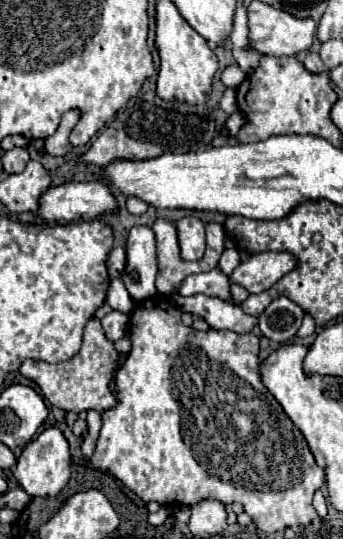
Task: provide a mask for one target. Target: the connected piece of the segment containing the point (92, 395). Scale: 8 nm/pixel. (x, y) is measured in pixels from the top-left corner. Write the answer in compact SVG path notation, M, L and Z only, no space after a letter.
M90 319L86 329L84 329L84 341L80 351L62 363L46 363L46 361L34 361L34 359L26 359L20 367L20 373L34 381L40 391L44 393L44 397L54 405L60 407L64 411L98 411L100 415L106 409L112 409L118 399L114 397L110 383L114 379L114 373L118 369L118 351L114 349L114 343L104 335L104 329L100 325L98 319Z

